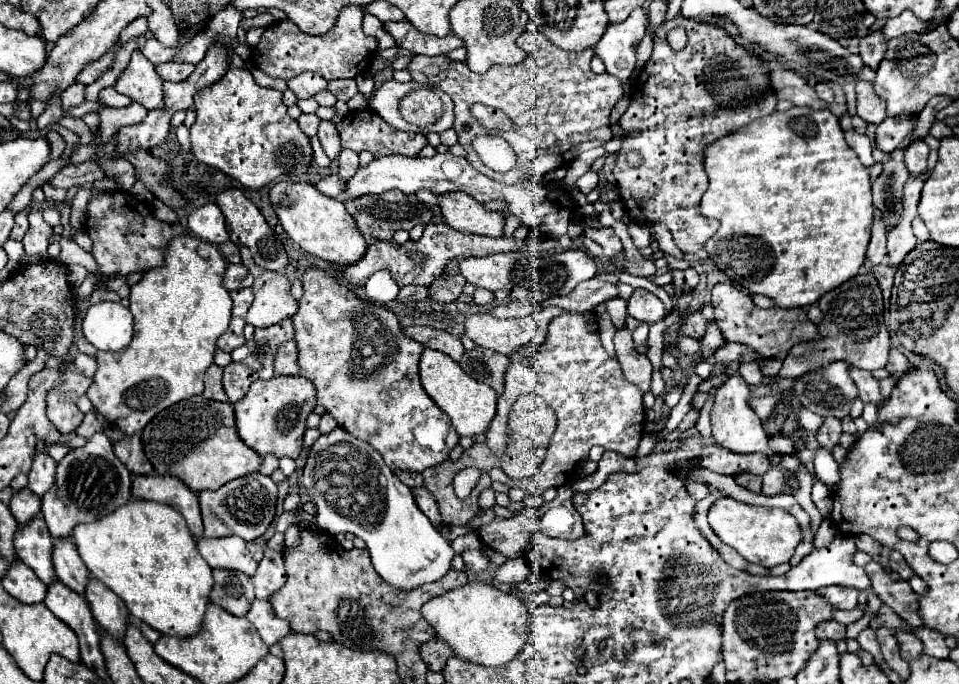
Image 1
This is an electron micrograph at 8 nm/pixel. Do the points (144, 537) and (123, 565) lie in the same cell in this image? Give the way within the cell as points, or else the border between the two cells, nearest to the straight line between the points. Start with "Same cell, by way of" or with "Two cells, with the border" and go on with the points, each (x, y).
Same cell, by way of (123, 558)

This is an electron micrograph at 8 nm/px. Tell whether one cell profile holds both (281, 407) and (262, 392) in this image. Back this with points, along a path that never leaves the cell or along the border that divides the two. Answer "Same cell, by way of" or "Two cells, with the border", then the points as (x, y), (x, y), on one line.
Same cell, by way of (272, 398)

